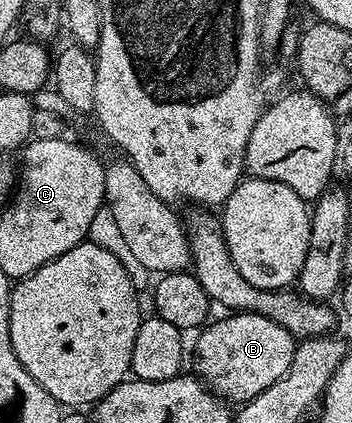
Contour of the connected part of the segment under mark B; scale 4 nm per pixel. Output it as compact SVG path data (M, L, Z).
M256 312L227 314L224 320L212 319L195 340L194 375L224 401L236 400L242 406L257 398L261 390L269 390L282 378L293 362L296 337Z

